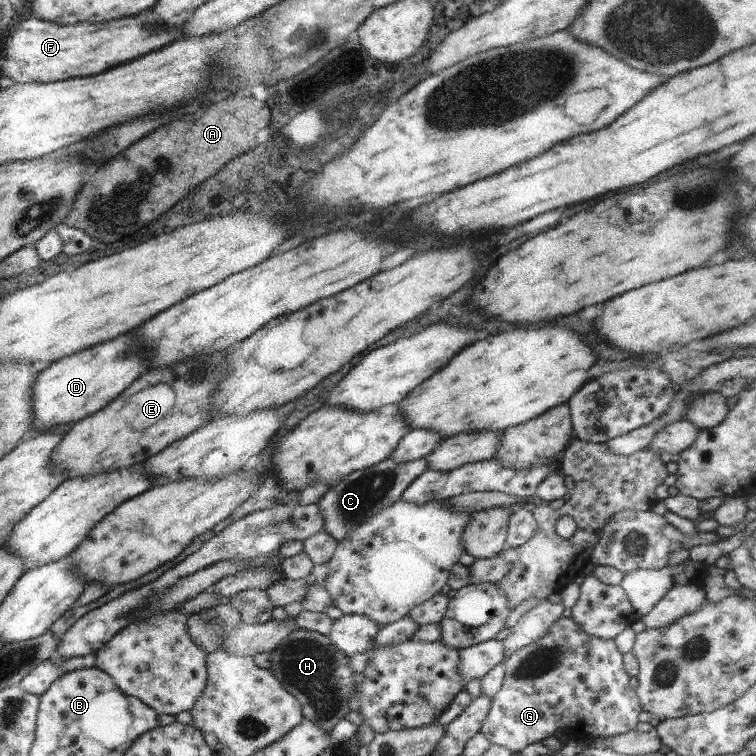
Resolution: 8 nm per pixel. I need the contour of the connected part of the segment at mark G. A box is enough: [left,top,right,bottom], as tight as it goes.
[479,617,643,753]

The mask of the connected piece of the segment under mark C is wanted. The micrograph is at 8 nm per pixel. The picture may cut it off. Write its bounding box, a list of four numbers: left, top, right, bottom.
[317,457,427,543]

